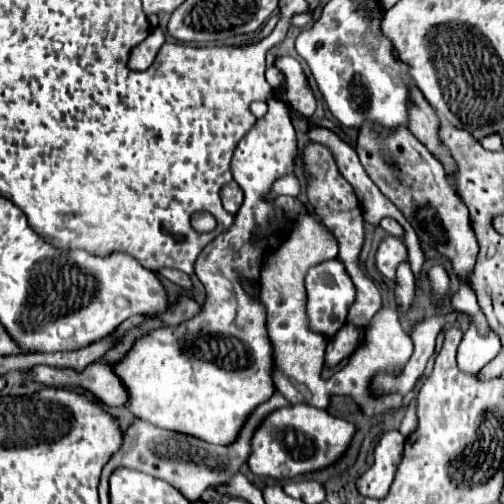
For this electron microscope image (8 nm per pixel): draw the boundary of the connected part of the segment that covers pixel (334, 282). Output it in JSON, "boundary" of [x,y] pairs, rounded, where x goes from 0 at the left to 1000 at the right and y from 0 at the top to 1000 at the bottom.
{"boundary":[[[665,512],[637,520],[633,528],[621,528],[605,548],[605,571],[609,571],[609,623],[617,631],[617,651],[637,663],[661,667],[677,647],[685,647],[692,607],[704,599],[708,587],[708,575],[685,536],[685,524],[673,512]]]}

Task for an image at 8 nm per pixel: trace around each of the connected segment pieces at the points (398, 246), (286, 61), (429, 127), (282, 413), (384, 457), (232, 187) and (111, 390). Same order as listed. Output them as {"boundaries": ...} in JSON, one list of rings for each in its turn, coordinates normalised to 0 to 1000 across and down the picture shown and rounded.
{"boundaries":[[[[764,468],[748,492],[748,504],[744,504],[752,540],[764,552],[784,556],[784,532],[796,516],[804,516],[804,508],[808,508],[804,484],[796,484],[796,476],[788,476],[780,468]]],[[[550,113],[542,125],[554,139],[565,143],[569,167],[565,179],[558,183],[558,198],[601,222],[605,230],[617,230],[625,222],[625,190],[621,179],[613,175],[613,159],[597,135],[597,127],[579,113]]],[[[819,171],[819,202],[812,202],[812,258],[855,298],[855,306],[883,329],[887,349],[895,353],[899,345],[899,313],[895,306],[875,290],[867,254],[871,254],[871,234],[863,218],[851,210],[835,179]]],[[[589,802],[562,810],[530,825],[502,869],[502,901],[494,909],[494,929],[502,940],[562,952],[569,937],[613,940],[661,925],[696,885],[704,865],[704,845],[681,829],[669,829],[645,813],[621,806]]],[[[788,853],[756,865],[744,885],[744,921],[708,952],[708,972],[716,984],[732,988],[744,972],[752,976],[752,988],[764,988],[772,980],[776,956],[788,937],[788,921],[796,917],[800,877],[804,865]]],[[[454,361],[438,373],[438,397],[442,397],[442,413],[454,421],[454,425],[470,425],[470,417],[478,413],[478,401],[482,401],[482,385],[478,385],[478,373],[470,361]]],[[[192,714],[169,730],[169,774],[220,810],[256,798],[256,778],[228,742],[228,726],[232,714]]]]}

